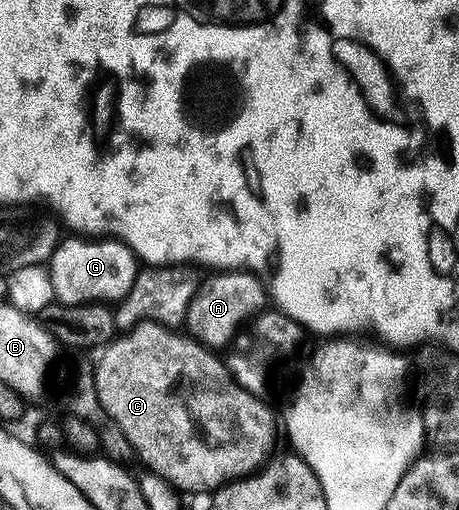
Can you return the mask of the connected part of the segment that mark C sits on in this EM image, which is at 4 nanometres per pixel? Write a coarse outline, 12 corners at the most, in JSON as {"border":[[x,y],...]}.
{"border":[[144,320],[100,349],[106,417],[150,473],[212,494],[278,417],[216,351]]}

